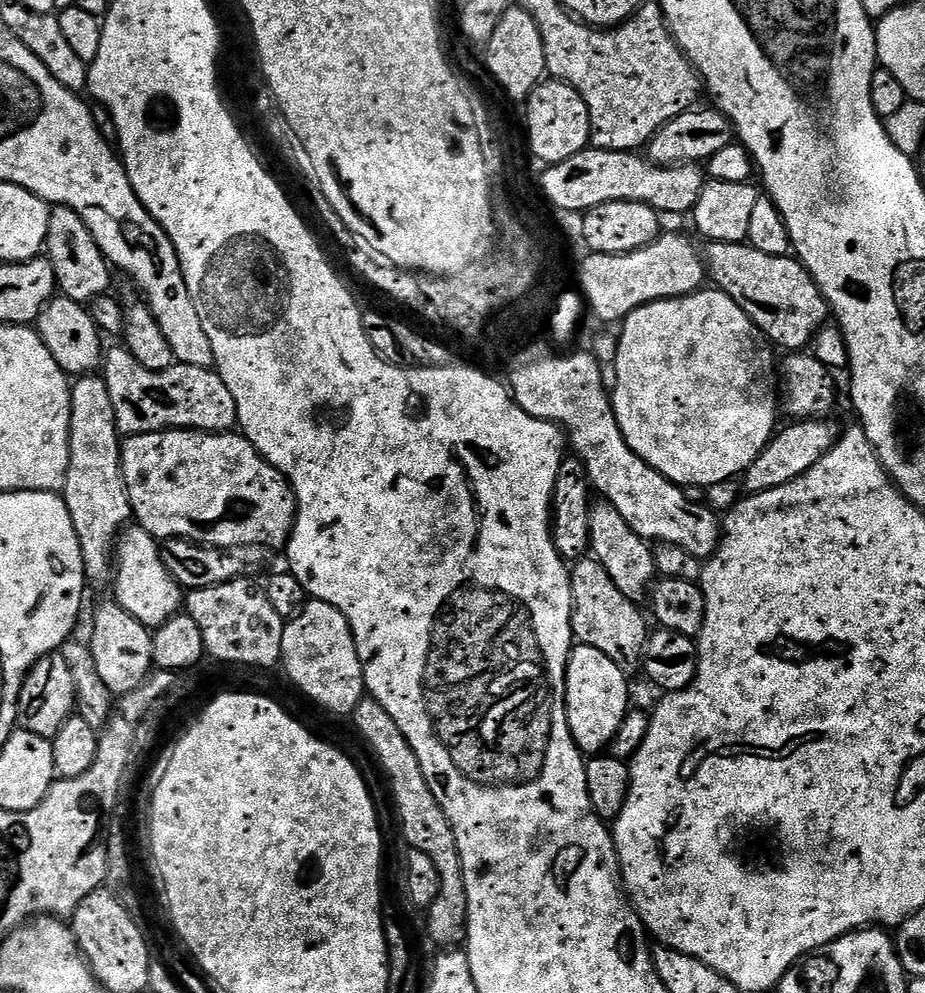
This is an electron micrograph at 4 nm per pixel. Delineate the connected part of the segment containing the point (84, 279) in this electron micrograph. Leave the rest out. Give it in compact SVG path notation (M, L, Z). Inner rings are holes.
M59 206L52 208L46 259L54 266L56 286L63 299L88 306L99 296L109 295L111 288L108 287L112 284L113 269L102 254L98 242L94 242L94 234L86 230L86 222L82 222L82 218L74 214L74 210Z

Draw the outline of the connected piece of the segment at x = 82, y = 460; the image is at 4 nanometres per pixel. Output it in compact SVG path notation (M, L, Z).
M84 374L77 380L80 381L71 385L70 462L62 495L78 534L85 581L89 585L104 584L113 579L114 553L126 525L133 519L132 503L120 465L122 433L116 426L110 390L100 374Z

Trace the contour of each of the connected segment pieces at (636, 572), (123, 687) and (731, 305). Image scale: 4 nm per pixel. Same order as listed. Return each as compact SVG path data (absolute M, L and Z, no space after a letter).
M607 502L593 503L590 528L588 542L591 555L599 560L602 566L606 566L606 574L614 578L614 586L618 586L618 590L622 590L626 598L643 601L643 596L645 599L649 595L658 576L656 554L649 541L630 530L626 518L622 518L622 514L618 514L618 510L614 510L614 506Z
M109 602L104 604L96 612L96 617L92 620L92 640L90 647L94 654L94 666L98 670L98 678L111 690L113 697L123 698L127 692L134 691L138 686L142 686L144 681L152 675L154 671L154 642L153 633L138 618L134 618L126 610L122 610L119 604Z
M701 290L692 292L689 296L677 296L675 300L656 300L652 304L642 306L624 317L622 327L619 329L617 358L614 363L616 370L616 389L611 389L612 408L616 411L616 421L622 430L624 440L634 451L648 463L651 468L658 470L685 489L712 488L715 484L724 484L747 472L749 466L755 462L760 454L766 450L768 443L778 431L776 419L782 416L782 400L778 395L778 360L772 357L773 349L763 332L756 327L755 322L730 298L725 292L719 290Z

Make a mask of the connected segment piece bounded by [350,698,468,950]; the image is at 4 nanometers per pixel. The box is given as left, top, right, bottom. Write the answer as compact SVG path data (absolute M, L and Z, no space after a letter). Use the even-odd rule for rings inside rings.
M371 698L361 700L356 711L351 713L350 720L356 723L357 730L364 735L365 742L372 747L377 762L384 767L384 772L388 775L392 800L396 803L396 812L400 815L400 824L404 827L405 838L408 839L407 847L422 850L422 854L430 854L434 866L438 866L438 898L434 898L434 902L426 910L429 938L434 943L441 944L439 947L444 950L463 945L468 931L468 903L462 858L458 854L454 830L442 806L438 806L438 798L434 798L422 774L422 766L418 766L418 754L414 754L410 742L406 742L406 734L398 730L398 722L394 722L394 718L390 718L390 714L382 710L378 701Z

